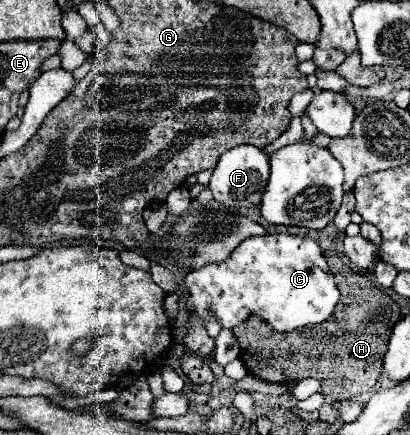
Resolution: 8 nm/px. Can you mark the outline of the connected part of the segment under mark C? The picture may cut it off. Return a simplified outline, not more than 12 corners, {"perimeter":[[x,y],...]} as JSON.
{"perimeter":[[252,236],[190,272],[188,308],[290,332],[340,298],[306,236]]}

